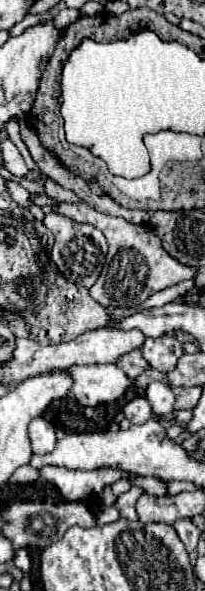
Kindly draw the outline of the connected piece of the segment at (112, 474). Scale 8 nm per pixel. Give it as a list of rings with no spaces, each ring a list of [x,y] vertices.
[[[42,466],[38,474],[46,482],[52,482],[66,500],[78,500],[78,502],[88,498],[90,494],[100,494],[106,486],[126,476],[126,472],[114,468],[106,468],[104,472],[100,470],[84,472],[84,470],[68,470],[58,466]]]

